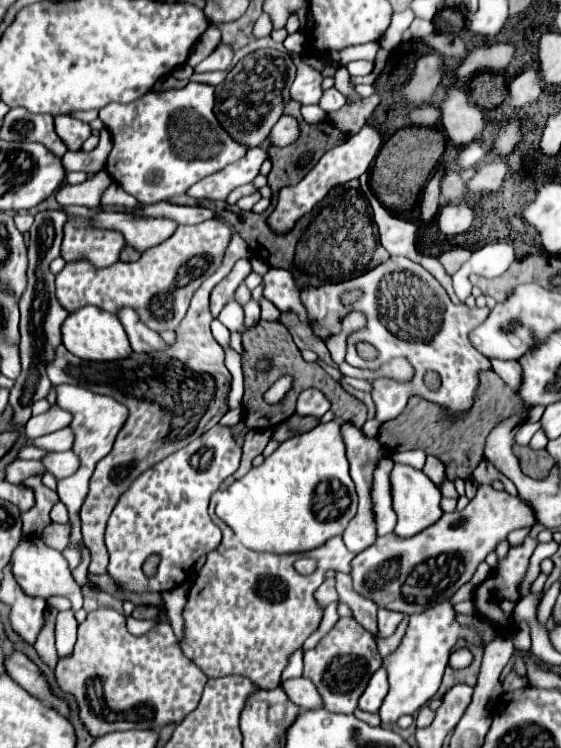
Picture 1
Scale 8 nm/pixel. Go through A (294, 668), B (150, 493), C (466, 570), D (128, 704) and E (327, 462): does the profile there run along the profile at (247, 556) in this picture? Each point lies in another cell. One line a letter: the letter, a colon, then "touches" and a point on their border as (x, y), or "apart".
A: touches (287, 663)
B: touches (214, 523)
C: touches (349, 564)
D: touches (193, 662)
E: touches (263, 551)

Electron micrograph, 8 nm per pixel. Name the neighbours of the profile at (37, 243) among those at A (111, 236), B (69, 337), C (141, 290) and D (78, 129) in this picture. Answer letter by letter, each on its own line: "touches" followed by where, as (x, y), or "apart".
A: touches (63, 236)
B: touches (62, 326)
C: touches (56, 297)
D: apart

